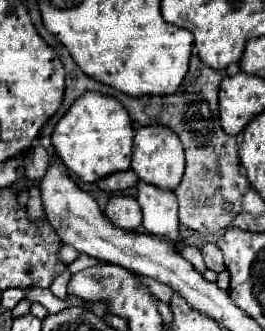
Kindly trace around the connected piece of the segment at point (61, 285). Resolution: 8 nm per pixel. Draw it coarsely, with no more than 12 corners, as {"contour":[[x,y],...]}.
{"contour":[[65,271],[53,281],[51,291],[59,299],[67,299],[67,281]]}

